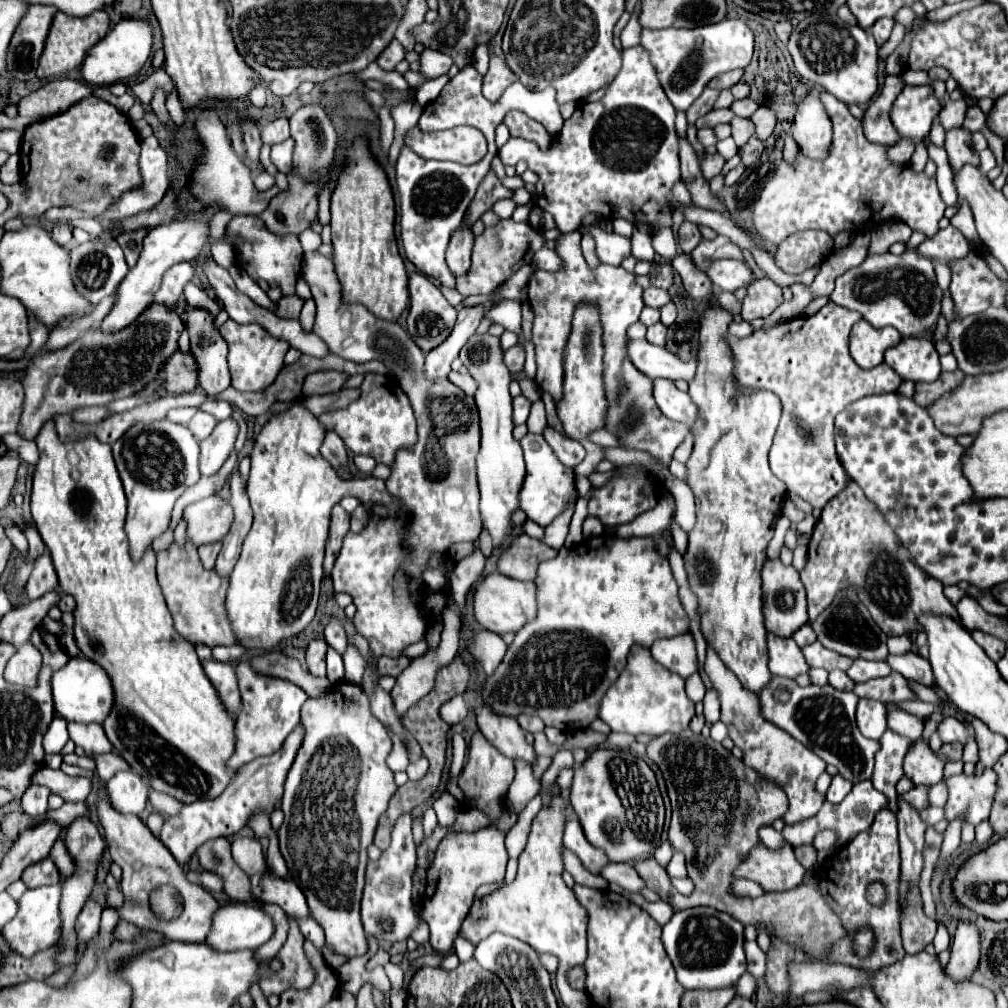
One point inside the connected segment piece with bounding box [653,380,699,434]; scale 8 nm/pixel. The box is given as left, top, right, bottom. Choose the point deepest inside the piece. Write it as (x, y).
(677, 405)

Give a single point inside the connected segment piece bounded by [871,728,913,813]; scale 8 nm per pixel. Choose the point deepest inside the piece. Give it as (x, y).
(889, 761)

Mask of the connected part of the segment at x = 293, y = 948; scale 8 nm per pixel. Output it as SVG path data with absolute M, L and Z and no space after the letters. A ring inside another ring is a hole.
M289 918L289 926L291 926L289 938L283 944L281 952L277 954L277 958L283 962L281 976L269 976L269 980L261 980L261 984L259 984L265 998L269 998L271 994L281 994L289 988L305 990L315 982L315 970L303 952L305 938L299 932L295 920Z

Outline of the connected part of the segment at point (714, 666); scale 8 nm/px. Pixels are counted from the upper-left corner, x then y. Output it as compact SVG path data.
M707 646L705 672L707 672L711 684L717 686L719 700L721 700L721 720L729 728L729 738L735 742L735 746L739 746L743 750L745 764L749 764L753 770L761 772L761 776L765 776L767 780L777 782L785 790L785 794L789 798L789 810L783 816L785 824L797 824L797 822L803 822L803 820L815 816L821 810L821 806L825 804L825 794L817 792L815 782L825 772L827 764L815 752L811 752L807 746L803 746L799 740L795 740L785 730L781 730L779 726L775 726L763 718L759 698L749 696L749 692L745 692L745 688L741 688L741 682L737 680L737 676L733 676L733 672L729 672L729 668L721 662L719 654L711 646Z

